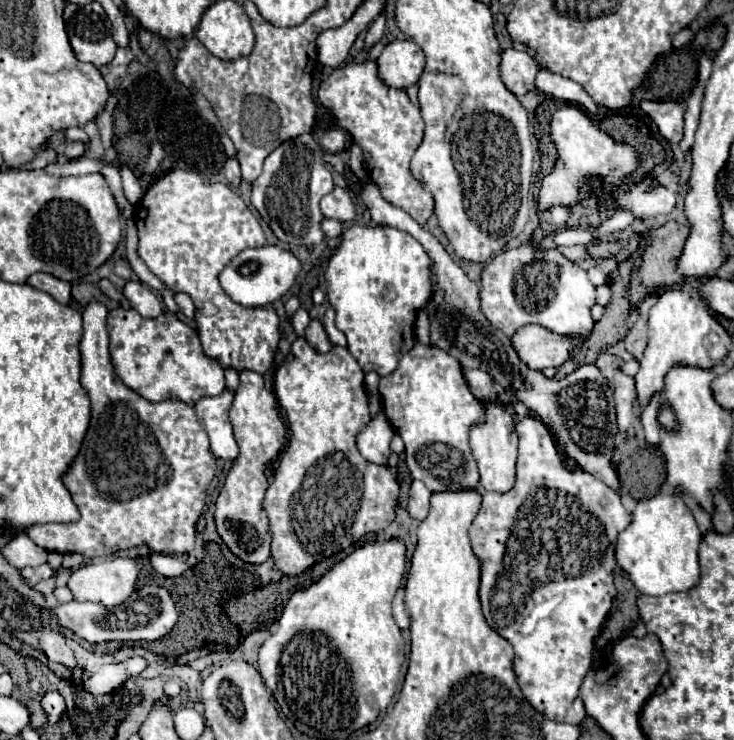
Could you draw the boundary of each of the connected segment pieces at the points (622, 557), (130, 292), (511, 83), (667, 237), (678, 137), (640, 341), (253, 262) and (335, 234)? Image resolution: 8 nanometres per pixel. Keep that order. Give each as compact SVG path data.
M659 492L649 500L637 502L631 524L617 538L617 562L629 574L641 594L663 596L689 590L699 582L697 546L701 532L693 514L677 494Z
M127 282L127 286L123 288L125 298L131 302L131 308L135 308L143 318L157 318L163 312L163 304L161 300L141 282Z
M513 48L501 54L501 76L511 94L525 96L535 90L537 64L527 52L517 52Z
M665 222L659 228L643 232L643 250L637 256L637 278L647 288L677 286L683 278L675 272L677 258L683 250L683 242L689 236L689 226L677 222Z
M641 102L643 112L655 122L659 134L669 144L683 140L683 106L677 102Z
M651 294L647 296L641 304L639 304L639 320L635 322L635 326L629 330L629 334L625 336L625 350L635 358L641 360L645 344L647 344L647 312L649 308L657 302L657 296Z
M261 246L261 248L243 250L241 254L237 254L229 262L229 266L221 272L219 282L233 302L255 308L283 298L293 288L299 272L301 272L301 260L295 254L279 246Z
M323 220L321 222L321 230L325 232L325 236L329 236L329 238L339 238L341 234L343 234L343 224L339 222L339 220Z

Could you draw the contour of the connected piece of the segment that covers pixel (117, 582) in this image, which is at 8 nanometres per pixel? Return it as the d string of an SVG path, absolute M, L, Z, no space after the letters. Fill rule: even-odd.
M107 554L102 558L95 558L91 563L73 570L67 586L75 594L75 600L89 600L89 602L99 602L107 608L119 606L127 596L135 592L135 582L139 576L137 562L133 558L123 558L116 554Z

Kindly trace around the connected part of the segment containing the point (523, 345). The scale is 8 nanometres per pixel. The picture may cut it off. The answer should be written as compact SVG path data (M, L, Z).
M523 326L517 330L517 334L511 338L519 358L531 368L531 370L543 370L547 366L559 368L563 366L573 352L583 344L581 336L565 338L561 334L553 334L551 330L545 330L543 326Z

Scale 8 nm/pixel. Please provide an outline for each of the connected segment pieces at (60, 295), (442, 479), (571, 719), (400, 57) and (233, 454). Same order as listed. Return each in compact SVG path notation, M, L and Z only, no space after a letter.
M37 272L33 274L29 280L27 280L29 286L37 288L37 290L43 290L47 292L49 296L53 296L57 302L61 304L69 304L71 300L71 284L69 282L63 282L51 274L45 274L45 272Z
M415 344L415 348L401 358L399 368L393 374L381 378L379 394L383 402L383 414L405 442L407 466L415 480L421 480L431 492L481 488L477 464L469 448L469 430L475 422L483 420L483 408L469 392L467 382L463 380L463 368L451 354L445 354L445 350L437 346Z
M577 698L573 704L571 704L571 708L567 710L567 716L565 716L565 722L569 722L569 724L579 724L581 720L585 718L585 708L583 708L583 704L581 704L581 700Z
M413 40L391 42L377 58L379 76L393 88L409 88L419 82L425 70L425 54Z
M223 392L221 396L201 398L193 406L199 422L207 430L211 442L211 454L221 460L235 460L239 454L239 446L233 438L233 430L227 416L231 402L233 402L233 394Z

